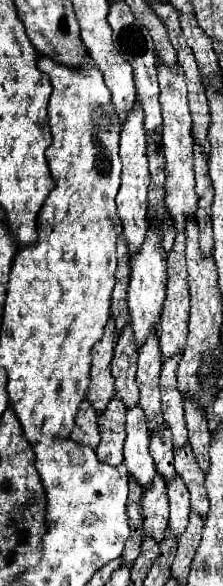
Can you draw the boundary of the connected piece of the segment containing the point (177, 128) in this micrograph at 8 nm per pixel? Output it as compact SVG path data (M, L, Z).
M158 62L158 80L160 80L160 106L162 106L162 150L164 150L164 160L166 160L166 210L174 220L176 232L184 232L186 224L190 218L196 218L196 208L198 208L198 196L194 192L194 168L192 168L192 146L194 140L190 136L190 108L186 100L186 80L184 72L178 66L176 70L170 70Z

